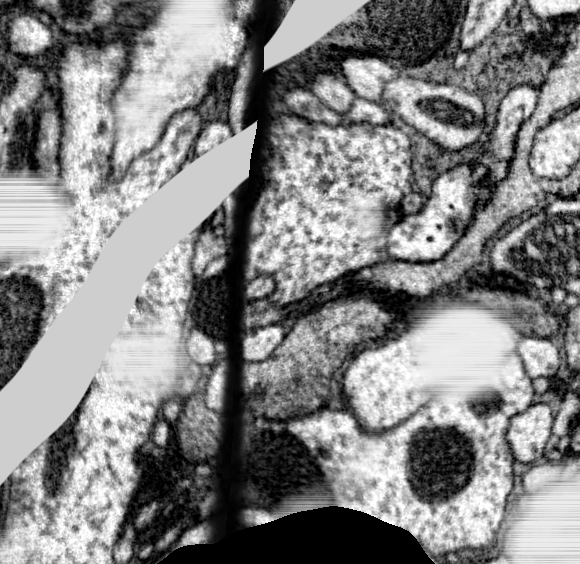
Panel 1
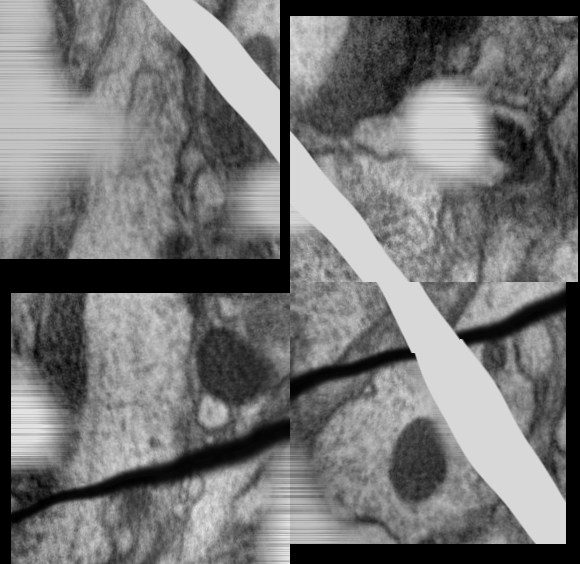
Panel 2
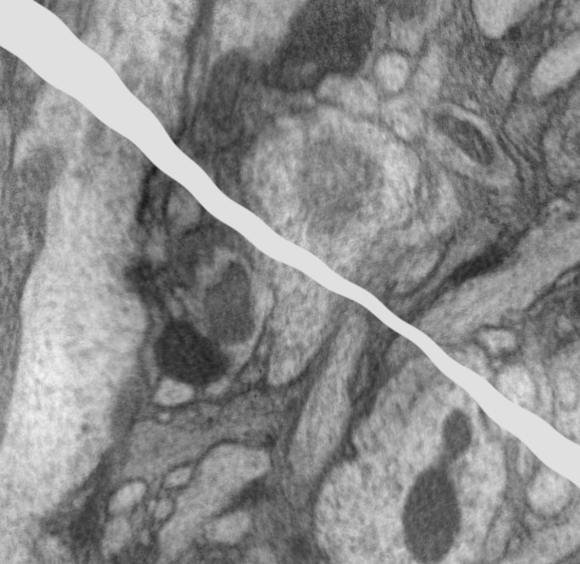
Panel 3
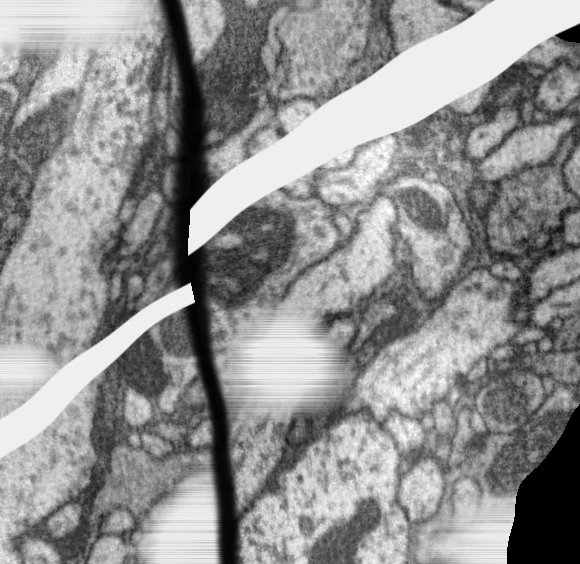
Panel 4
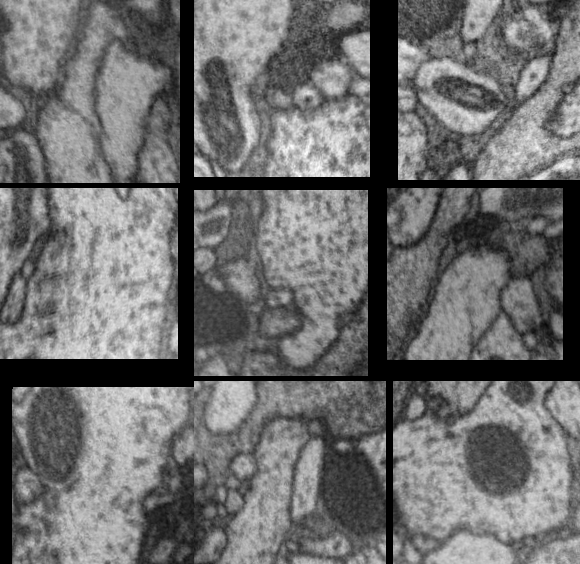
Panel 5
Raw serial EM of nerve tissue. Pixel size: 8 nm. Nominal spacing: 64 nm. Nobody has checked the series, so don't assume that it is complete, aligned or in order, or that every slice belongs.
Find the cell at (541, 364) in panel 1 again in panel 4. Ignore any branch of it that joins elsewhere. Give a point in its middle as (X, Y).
(408, 436)

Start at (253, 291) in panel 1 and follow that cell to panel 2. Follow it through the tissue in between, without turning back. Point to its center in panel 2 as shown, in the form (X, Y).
(290, 328)

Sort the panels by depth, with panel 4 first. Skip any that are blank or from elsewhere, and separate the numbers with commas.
4, 3, 2, 5, 1

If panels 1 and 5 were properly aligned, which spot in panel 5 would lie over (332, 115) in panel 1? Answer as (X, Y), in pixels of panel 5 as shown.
(330, 100)

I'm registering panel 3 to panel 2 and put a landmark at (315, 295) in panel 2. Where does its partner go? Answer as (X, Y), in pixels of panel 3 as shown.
(290, 306)

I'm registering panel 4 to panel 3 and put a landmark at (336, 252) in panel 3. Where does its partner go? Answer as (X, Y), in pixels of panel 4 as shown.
(239, 306)

